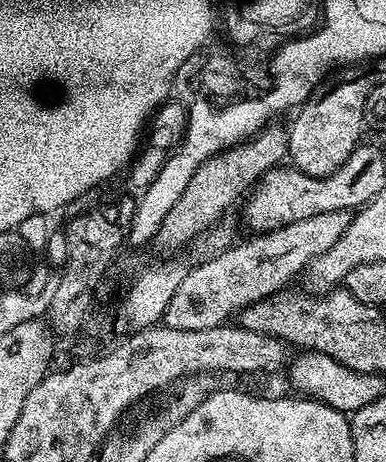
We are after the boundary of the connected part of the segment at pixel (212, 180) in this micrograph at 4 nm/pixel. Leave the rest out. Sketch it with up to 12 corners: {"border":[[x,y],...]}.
{"border":[[277,122],[212,156],[171,206],[155,245],[177,254],[222,223],[289,154]]}

